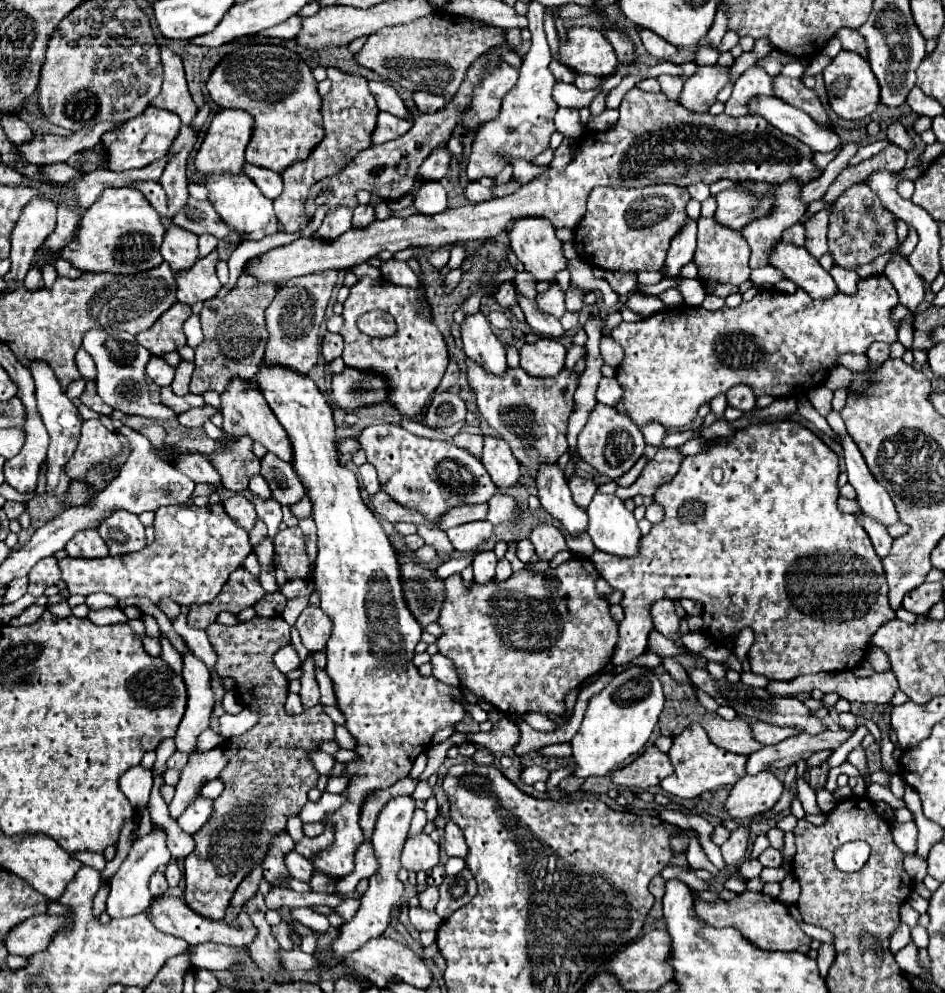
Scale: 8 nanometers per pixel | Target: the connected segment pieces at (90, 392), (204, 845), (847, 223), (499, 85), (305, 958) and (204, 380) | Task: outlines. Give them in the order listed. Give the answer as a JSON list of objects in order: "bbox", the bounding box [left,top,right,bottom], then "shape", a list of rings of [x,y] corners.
[{"bbox":[81,381,113,416],"shape":[[[89,381],[86,383],[86,387],[84,392],[81,395],[81,402],[82,404],[86,405],[87,407],[91,408],[95,412],[109,416],[113,409],[105,404],[100,396],[96,392],[96,381]]]},{"bbox":[183,616,335,918],"shape":[[[255,616],[235,626],[213,622],[205,632],[219,656],[219,676],[231,678],[245,700],[245,708],[259,716],[259,722],[251,730],[225,742],[227,766],[217,776],[223,780],[225,790],[213,800],[215,808],[209,822],[193,834],[195,850],[185,858],[183,900],[201,916],[223,918],[235,888],[255,866],[263,864],[273,838],[307,804],[307,792],[319,780],[309,754],[317,752],[321,742],[335,740],[335,724],[321,704],[303,710],[299,716],[285,712],[287,676],[273,662],[275,652],[289,644],[289,624],[281,616]]]},{"bbox":[829,182,899,270],"shape":[[[857,182],[845,194],[841,194],[833,204],[833,214],[829,218],[829,254],[833,256],[835,266],[841,266],[845,270],[857,270],[869,262],[873,262],[877,256],[887,254],[899,246],[897,242],[897,218],[885,210],[883,202],[869,190],[867,182]]]},{"bbox":[463,62,519,130],"shape":[[[507,62],[499,66],[499,70],[485,74],[481,84],[473,90],[473,102],[463,114],[463,124],[471,130],[479,128],[483,122],[497,116],[503,96],[515,86],[519,72],[511,68]]]},{"bbox":[281,948,321,970],"shape":[[[293,948],[293,950],[289,950],[289,952],[281,950],[281,962],[283,962],[283,966],[285,966],[287,970],[317,970],[317,966],[321,966],[313,954],[305,954],[301,948]]]},{"bbox":[191,278,279,394],"shape":[[[239,278],[237,286],[225,298],[211,298],[201,310],[201,326],[205,340],[195,348],[195,372],[191,380],[191,392],[203,394],[213,388],[219,394],[225,390],[233,376],[253,378],[257,366],[263,362],[267,332],[265,332],[265,308],[275,298],[279,286],[259,284],[253,278]]]}]

